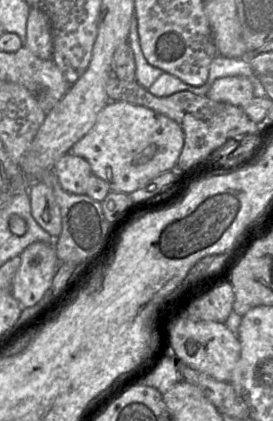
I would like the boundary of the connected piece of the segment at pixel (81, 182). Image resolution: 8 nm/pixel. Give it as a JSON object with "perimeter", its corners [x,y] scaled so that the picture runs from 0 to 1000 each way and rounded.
{"perimeter":[[[245,361],[205,382],[194,409],[238,454],[267,461],[315,458],[337,409],[326,385],[304,373]]]}

